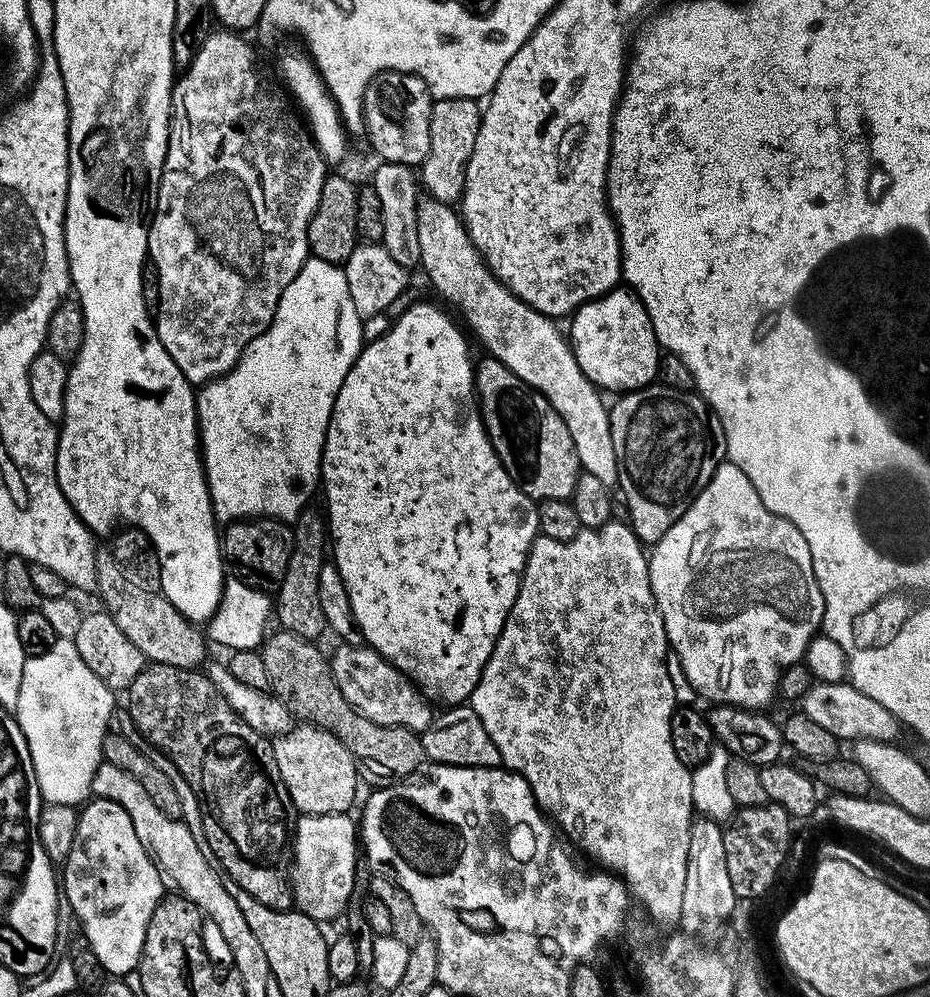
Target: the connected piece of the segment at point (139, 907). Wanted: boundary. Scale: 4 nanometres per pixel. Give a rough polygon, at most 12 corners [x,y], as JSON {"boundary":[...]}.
{"boundary":[[118,802],[79,809],[62,896],[109,977],[139,969],[160,869]]}

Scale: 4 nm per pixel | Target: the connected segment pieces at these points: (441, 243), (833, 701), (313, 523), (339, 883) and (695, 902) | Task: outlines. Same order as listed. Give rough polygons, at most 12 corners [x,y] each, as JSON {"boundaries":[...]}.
{"boundaries":[[[417,203],[419,267],[487,355],[558,410],[581,469],[618,466],[559,323],[488,269],[455,207]],[[816,682],[802,710],[841,742],[892,742],[902,725],[850,682]],[[296,517],[286,576],[274,596],[285,631],[317,641],[327,631],[318,601],[326,520]],[[295,821],[292,899],[317,922],[358,883],[358,824]],[[690,826],[685,933],[716,928],[738,907],[726,870],[725,829]]]}

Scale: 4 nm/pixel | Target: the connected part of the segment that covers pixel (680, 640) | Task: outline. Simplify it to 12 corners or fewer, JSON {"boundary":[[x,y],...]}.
{"boundary":[[730,462],[651,545],[697,697],[767,709],[824,622],[806,538]]}

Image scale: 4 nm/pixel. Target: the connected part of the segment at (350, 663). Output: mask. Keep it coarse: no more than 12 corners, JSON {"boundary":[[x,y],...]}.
{"boundary":[[343,642],[334,682],[370,722],[426,731],[433,705],[382,654]]}

